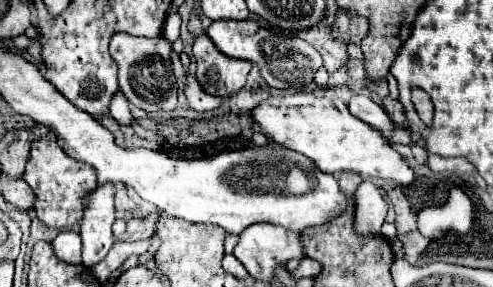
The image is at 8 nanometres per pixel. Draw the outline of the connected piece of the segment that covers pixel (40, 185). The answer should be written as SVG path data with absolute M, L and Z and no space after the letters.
M48 134L46 138L34 142L23 179L34 188L34 192L38 196L38 200L34 204L37 216L45 225L56 228L56 230L62 230L62 228L68 228L68 226L80 222L80 218L84 214L80 196L86 190L95 189L97 186L95 169L90 164L70 158L54 140L54 134Z

